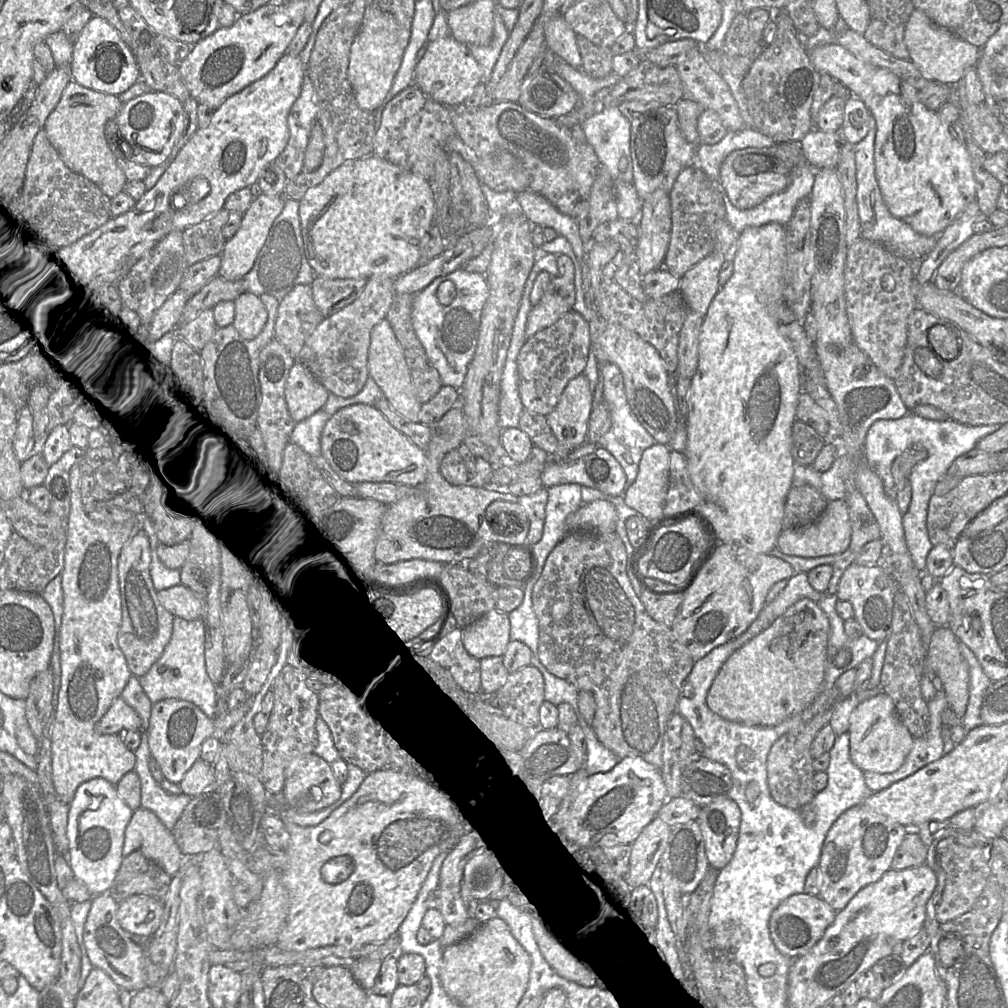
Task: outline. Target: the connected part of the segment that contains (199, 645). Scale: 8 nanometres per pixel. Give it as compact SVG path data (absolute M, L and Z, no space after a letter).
M174 617L172 635L162 655L145 675L138 677L152 704L163 699L185 700L197 706L208 718L213 719L217 716L218 687L212 682L206 670L205 639L206 625L202 618L189 621Z

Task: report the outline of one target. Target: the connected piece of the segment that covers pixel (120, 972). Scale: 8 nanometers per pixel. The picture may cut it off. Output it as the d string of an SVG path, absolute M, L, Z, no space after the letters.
M108 893L92 896L83 931L84 944L92 965L107 973L120 989L131 992L143 989L146 987L144 957L147 955L150 938L132 934L120 926L117 920L119 904Z

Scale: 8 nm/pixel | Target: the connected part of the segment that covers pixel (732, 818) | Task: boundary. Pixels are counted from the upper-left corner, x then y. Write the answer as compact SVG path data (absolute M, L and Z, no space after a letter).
M721 796L701 807L697 822L710 867L721 870L729 863L736 849L740 809L731 798Z

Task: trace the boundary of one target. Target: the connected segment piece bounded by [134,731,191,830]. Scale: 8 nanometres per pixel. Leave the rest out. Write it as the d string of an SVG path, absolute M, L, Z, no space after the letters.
M148 731L142 732L140 746L134 751L134 771L141 782L141 807L153 812L163 825L172 830L191 797L184 794L179 786L164 779L158 784L149 769L152 758L148 744Z

